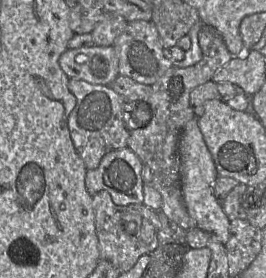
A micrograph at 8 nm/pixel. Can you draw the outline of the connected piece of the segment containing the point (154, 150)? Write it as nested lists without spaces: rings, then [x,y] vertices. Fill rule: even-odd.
[[[204,25],[198,38],[203,54],[202,59],[189,67],[173,65],[151,85],[152,93],[147,103],[150,105],[152,117],[145,126],[130,131],[127,144],[142,162],[143,182],[161,194],[161,211],[186,231],[195,228],[196,223],[189,216],[183,199],[178,141],[187,122],[196,117],[191,108],[190,93],[195,87],[211,81],[216,72],[233,57],[222,36],[214,27]]]

